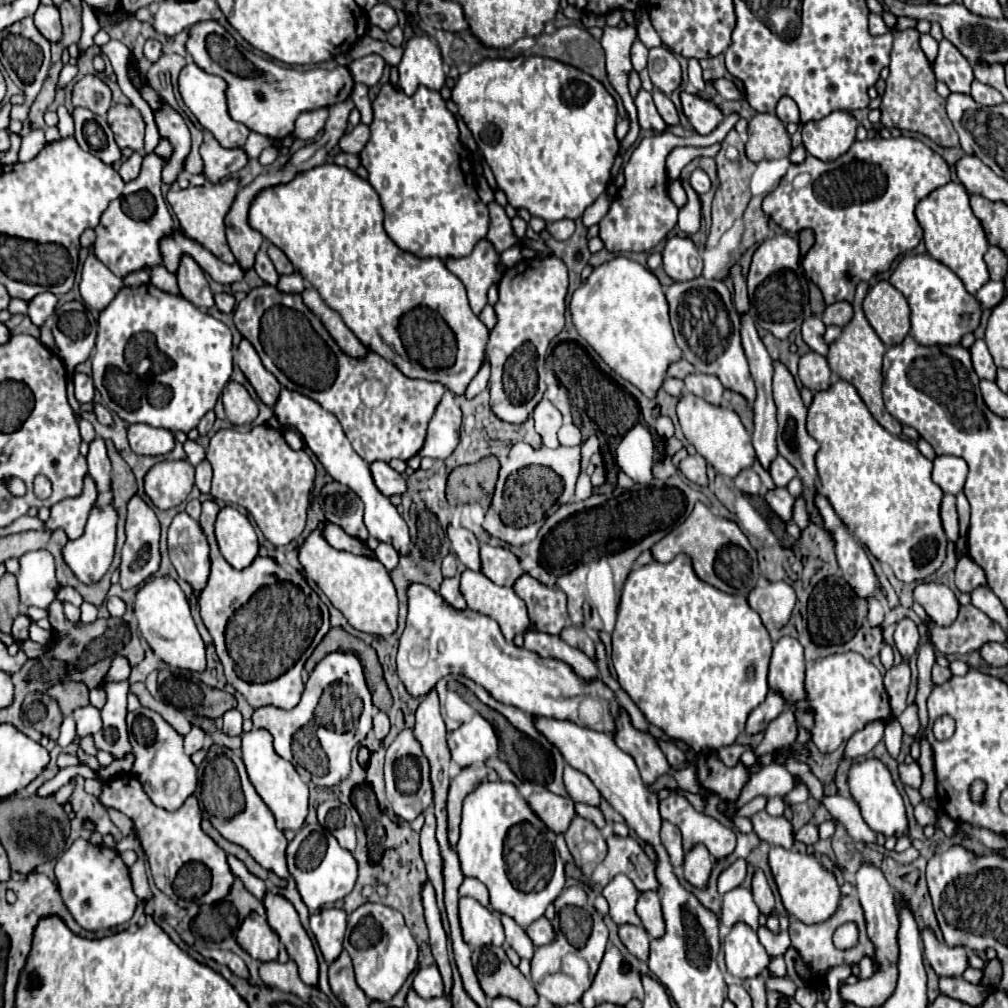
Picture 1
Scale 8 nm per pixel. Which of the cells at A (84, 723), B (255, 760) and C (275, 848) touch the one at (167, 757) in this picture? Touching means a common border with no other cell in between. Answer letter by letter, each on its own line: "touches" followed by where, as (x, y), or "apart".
A: apart
B: apart
C: touches (197, 774)

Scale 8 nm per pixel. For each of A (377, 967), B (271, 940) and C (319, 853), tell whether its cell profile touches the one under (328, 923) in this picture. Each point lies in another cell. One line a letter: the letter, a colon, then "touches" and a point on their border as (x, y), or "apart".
A: touches (346, 926)
B: apart
C: touches (322, 907)

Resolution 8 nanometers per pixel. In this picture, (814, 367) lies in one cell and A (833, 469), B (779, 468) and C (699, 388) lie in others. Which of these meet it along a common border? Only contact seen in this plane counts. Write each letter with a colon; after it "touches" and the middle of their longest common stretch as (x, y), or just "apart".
A: touches (824, 389)
B: apart
C: apart

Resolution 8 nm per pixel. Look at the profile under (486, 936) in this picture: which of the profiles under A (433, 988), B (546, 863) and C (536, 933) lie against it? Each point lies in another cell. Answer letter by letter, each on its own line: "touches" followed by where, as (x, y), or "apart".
A: apart
B: touches (494, 911)
C: apart

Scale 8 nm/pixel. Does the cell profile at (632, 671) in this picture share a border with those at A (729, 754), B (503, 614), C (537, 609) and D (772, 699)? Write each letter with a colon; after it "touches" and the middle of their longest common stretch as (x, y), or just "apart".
A: touches (725, 746)
B: apart
C: apart
D: touches (753, 710)

